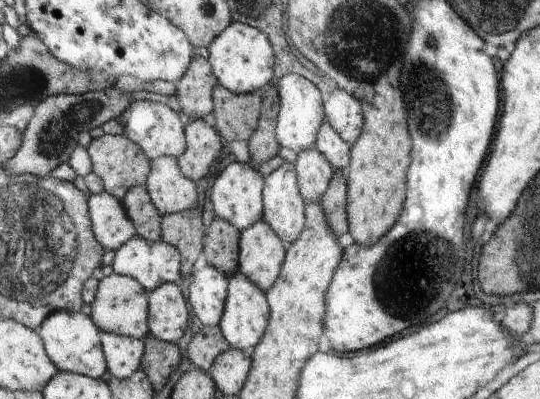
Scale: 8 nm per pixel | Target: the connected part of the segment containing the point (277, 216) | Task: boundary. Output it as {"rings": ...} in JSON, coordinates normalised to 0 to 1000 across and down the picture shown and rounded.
{"rings":[[[526,404],[515,424],[487,449],[487,554],[496,559],[526,614],[541,612],[565,564],[565,504],[556,491],[546,414]]]}

